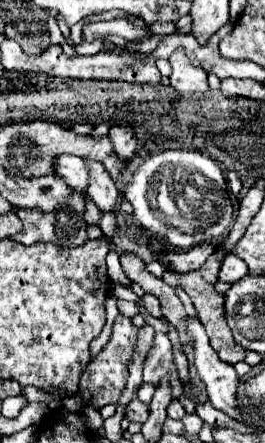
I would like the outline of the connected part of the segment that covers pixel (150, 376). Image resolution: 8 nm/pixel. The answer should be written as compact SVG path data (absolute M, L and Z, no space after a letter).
M155 334L153 348L147 354L147 358L145 358L143 382L159 386L163 376L169 376L171 400L179 400L183 388L181 388L181 382L179 382L179 376L177 376L177 368L175 368L175 362L173 362L171 340L165 334Z

